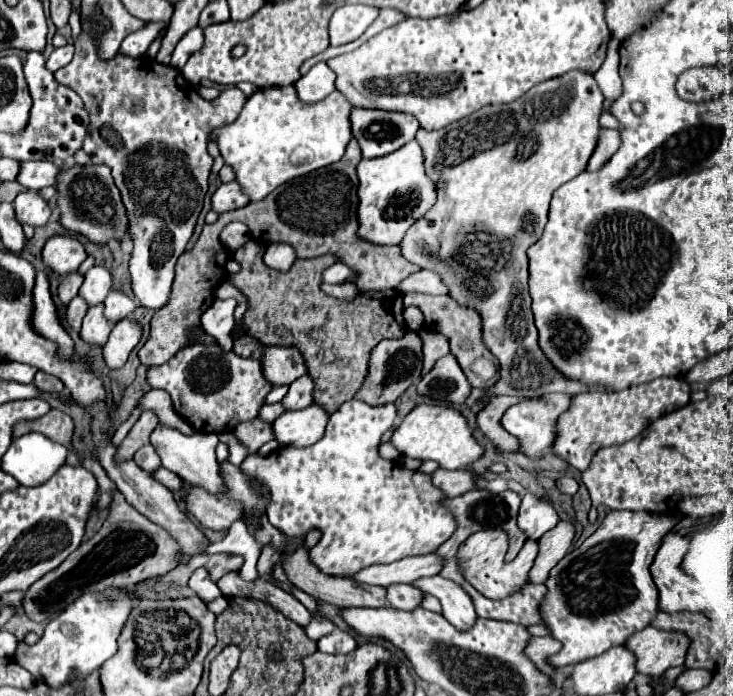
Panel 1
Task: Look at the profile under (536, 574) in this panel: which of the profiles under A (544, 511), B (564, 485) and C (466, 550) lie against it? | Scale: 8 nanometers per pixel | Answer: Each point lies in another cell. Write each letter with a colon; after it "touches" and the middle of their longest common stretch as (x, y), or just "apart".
A: touches (548, 530)
B: apart
C: touches (533, 563)

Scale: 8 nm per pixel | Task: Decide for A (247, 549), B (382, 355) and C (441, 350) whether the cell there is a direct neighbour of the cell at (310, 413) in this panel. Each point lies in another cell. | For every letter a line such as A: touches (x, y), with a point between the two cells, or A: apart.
A: apart
B: apart
C: apart

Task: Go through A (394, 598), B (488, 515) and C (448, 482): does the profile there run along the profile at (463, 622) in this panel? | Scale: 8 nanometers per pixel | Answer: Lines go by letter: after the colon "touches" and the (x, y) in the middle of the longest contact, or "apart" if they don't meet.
A: touches (419, 588)
B: touches (447, 578)
C: apart

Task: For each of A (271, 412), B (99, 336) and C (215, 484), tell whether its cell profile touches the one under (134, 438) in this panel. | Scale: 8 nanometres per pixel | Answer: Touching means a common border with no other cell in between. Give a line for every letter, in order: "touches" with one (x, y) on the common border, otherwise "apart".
A: apart
B: apart
C: touches (152, 431)

